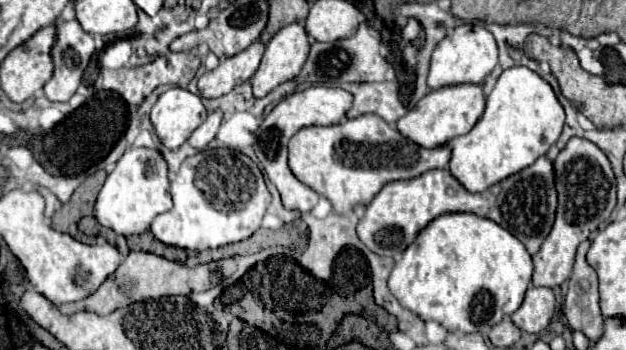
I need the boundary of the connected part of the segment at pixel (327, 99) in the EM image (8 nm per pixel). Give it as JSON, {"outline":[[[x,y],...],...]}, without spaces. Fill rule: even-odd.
{"outline":[[[316,85],[316,87],[308,87],[304,91],[296,91],[288,97],[284,97],[266,117],[264,121],[260,123],[258,127],[258,133],[256,133],[256,143],[254,143],[254,151],[256,151],[256,157],[258,161],[264,165],[266,173],[268,173],[268,179],[276,185],[276,189],[280,191],[282,195],[282,203],[286,209],[298,209],[302,213],[310,211],[320,195],[310,189],[308,185],[300,183],[294,173],[290,171],[288,167],[288,139],[302,127],[306,125],[332,125],[332,123],[340,123],[344,117],[346,117],[346,111],[350,109],[352,105],[352,97],[350,93],[346,93],[344,89],[340,87],[324,87],[324,85]]]}

